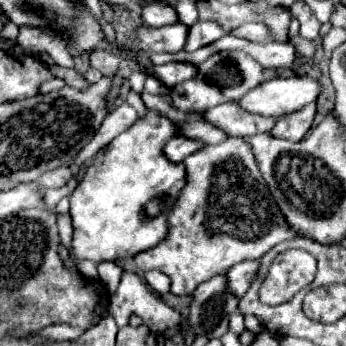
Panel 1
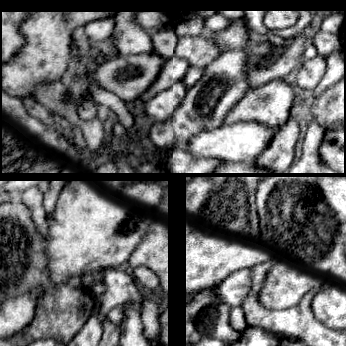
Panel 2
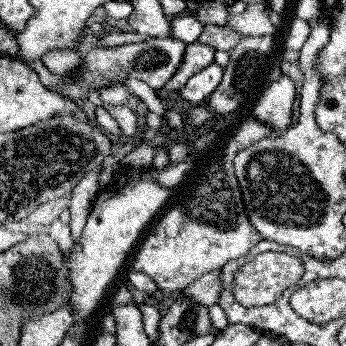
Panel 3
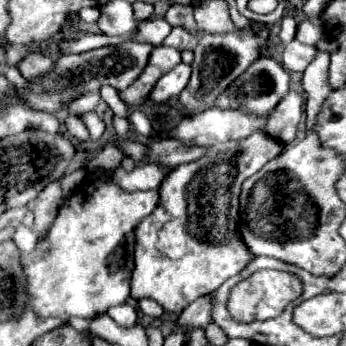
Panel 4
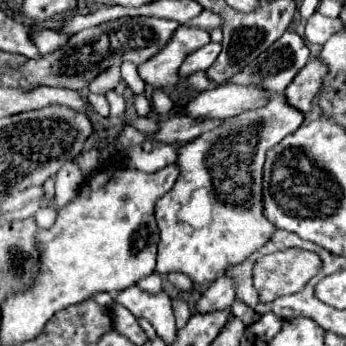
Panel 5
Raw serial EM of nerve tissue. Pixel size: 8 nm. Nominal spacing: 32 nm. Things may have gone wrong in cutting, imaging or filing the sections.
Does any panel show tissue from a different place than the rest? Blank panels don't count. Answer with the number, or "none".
none

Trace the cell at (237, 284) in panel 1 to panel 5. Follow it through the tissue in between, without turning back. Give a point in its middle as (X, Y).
(220, 296)

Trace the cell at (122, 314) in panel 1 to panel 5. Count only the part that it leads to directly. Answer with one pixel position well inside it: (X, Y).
(151, 284)

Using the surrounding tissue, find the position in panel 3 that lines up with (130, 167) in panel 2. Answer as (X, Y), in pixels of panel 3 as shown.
(166, 147)

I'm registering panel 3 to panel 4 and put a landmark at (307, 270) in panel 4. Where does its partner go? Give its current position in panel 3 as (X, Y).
(307, 257)

